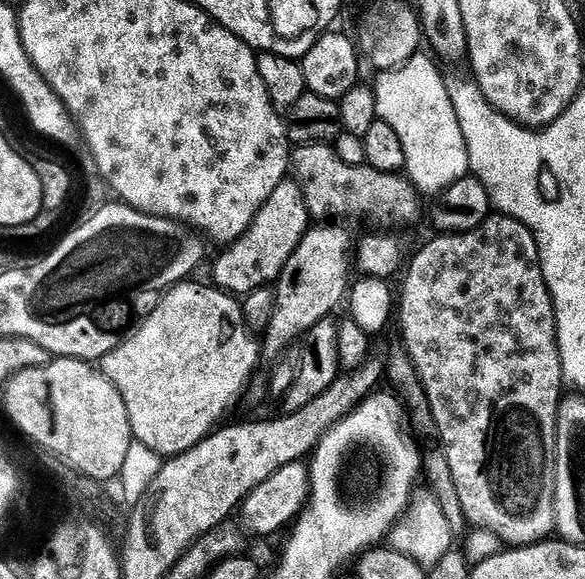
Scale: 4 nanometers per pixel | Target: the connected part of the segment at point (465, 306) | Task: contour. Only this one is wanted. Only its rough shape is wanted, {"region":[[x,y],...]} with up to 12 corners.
{"region":[[525,223],[435,235],[397,325],[472,526],[555,533],[565,396]]}

